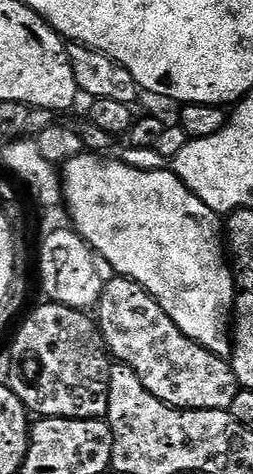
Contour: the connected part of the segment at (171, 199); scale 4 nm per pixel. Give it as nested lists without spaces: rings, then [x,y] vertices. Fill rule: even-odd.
[[[83,152],[66,162],[60,173],[64,206],[70,209],[73,229],[90,244],[95,255],[100,256],[105,265],[107,262],[115,275],[130,278],[143,286],[160,303],[164,312],[168,312],[184,336],[229,359],[232,354],[236,275],[224,253],[220,215],[208,208],[204,200],[197,198],[170,168],[143,170],[126,160],[121,162],[118,158],[101,158],[98,154]]]

